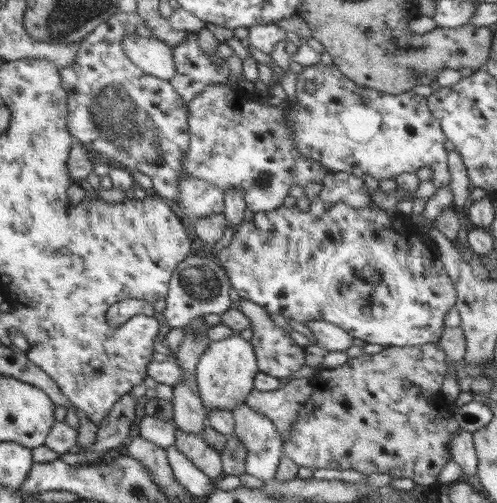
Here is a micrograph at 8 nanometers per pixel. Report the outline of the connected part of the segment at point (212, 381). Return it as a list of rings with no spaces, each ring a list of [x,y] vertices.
[[[238,332],[225,340],[212,342],[203,352],[196,368],[198,393],[207,414],[212,410],[232,412],[235,411],[236,406],[245,404],[248,394],[254,388],[254,378],[258,372],[252,346],[250,342],[240,338]]]

